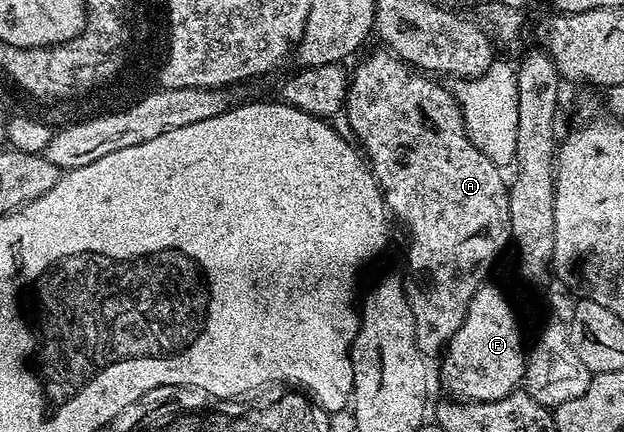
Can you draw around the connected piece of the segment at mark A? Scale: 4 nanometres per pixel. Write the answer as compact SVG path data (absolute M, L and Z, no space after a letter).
M389 50L374 52L371 56L366 56L358 65L355 66L354 72L349 77L349 88L346 94L346 103L344 107L344 117L350 123L350 128L354 131L353 139L360 145L365 159L370 165L370 170L378 180L386 198L387 209L395 217L399 216L404 223L410 227L410 273L404 276L404 287L406 290L406 301L412 310L414 319L414 337L420 346L423 356L427 358L437 357L445 349L446 345L460 330L464 318L468 314L468 306L476 294L476 290L487 283L490 271L494 268L494 263L498 260L498 255L511 243L510 239L510 219L508 218L508 198L510 190L508 187L507 177L502 177L503 169L490 161L487 156L480 151L468 138L464 118L460 106L456 102L453 91L449 87L445 88L442 84L437 84L433 75L427 74L417 68L412 68L405 64L399 56L394 55Z

